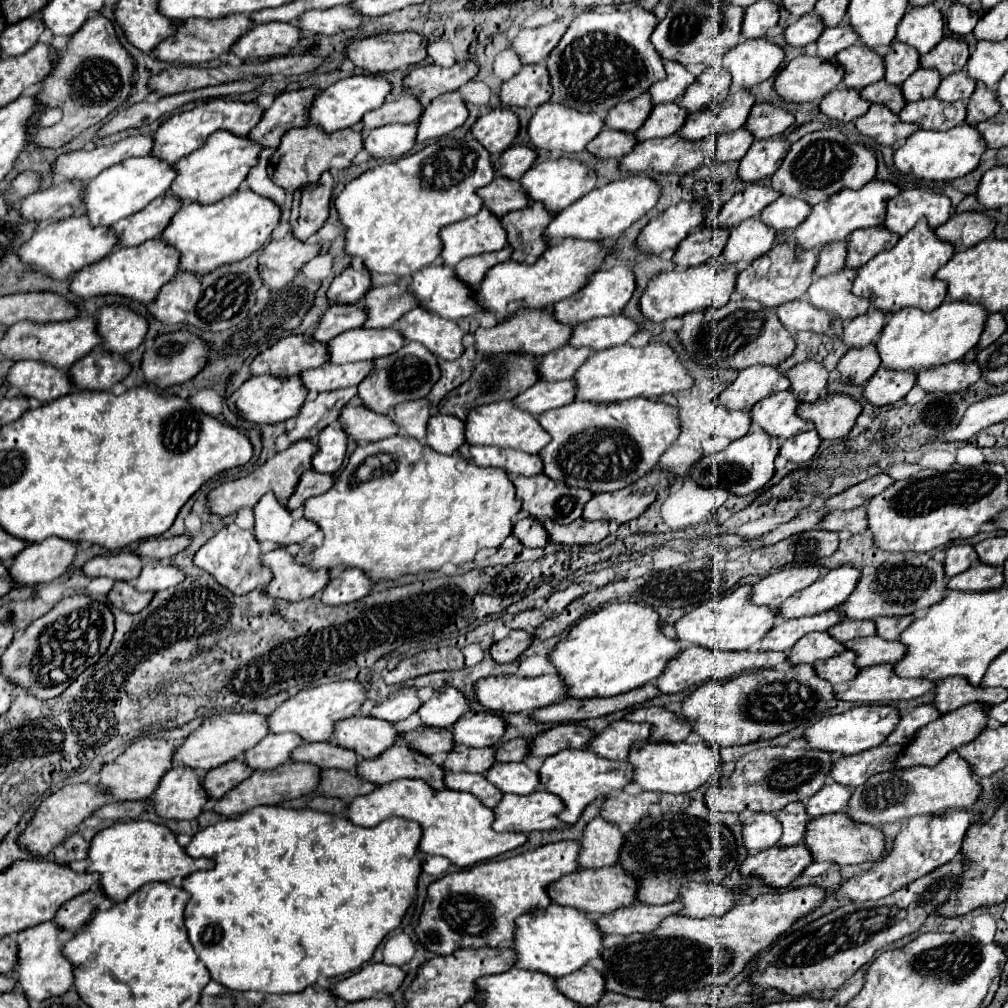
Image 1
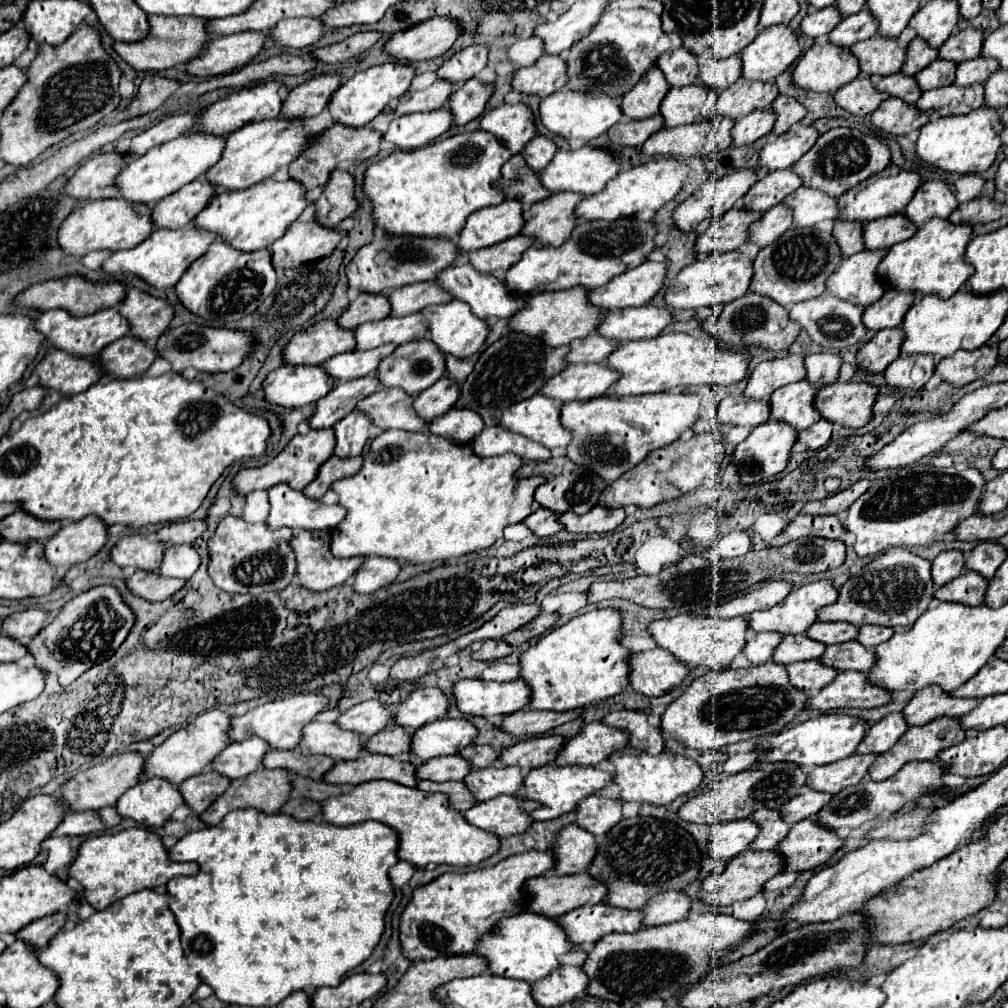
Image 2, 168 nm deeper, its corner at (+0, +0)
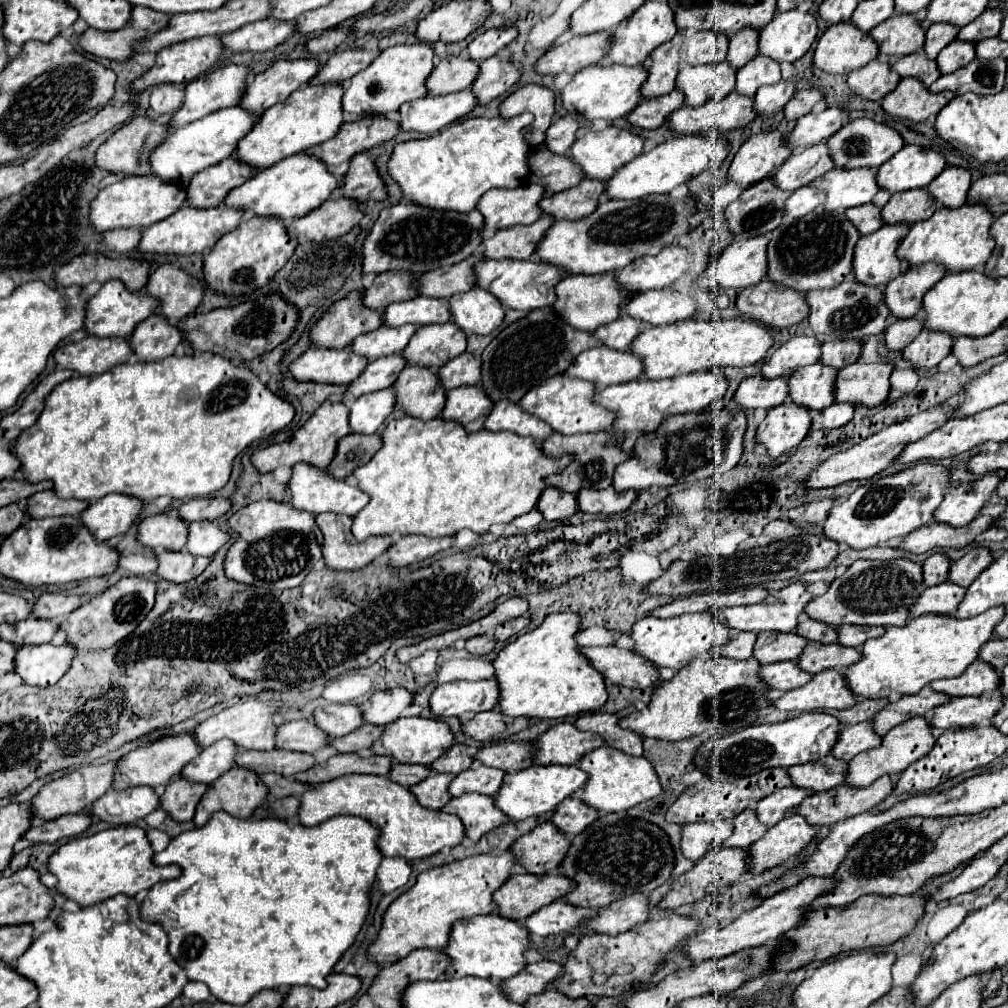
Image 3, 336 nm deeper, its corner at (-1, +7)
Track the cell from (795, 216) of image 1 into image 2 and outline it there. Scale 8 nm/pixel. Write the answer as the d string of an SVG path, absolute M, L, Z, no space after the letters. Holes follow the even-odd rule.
M802 186L784 202L792 208L794 222L798 226L814 226L822 220L836 220L836 216L840 216L838 198L814 188Z

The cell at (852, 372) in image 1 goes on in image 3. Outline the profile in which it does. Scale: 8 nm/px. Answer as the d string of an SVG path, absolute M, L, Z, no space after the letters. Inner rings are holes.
M899 319L897 323L887 325L885 345L887 349L901 351L905 345L909 345L909 341L913 341L913 337L917 337L917 333L921 333L921 319Z

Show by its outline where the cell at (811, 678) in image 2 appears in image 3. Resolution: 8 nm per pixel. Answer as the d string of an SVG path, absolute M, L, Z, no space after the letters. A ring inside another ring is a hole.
M779 661L779 663L771 663L771 665L763 665L761 679L767 681L769 687L773 687L773 689L791 691L791 689L797 689L797 687L809 683L813 679L813 675L803 671L795 661Z

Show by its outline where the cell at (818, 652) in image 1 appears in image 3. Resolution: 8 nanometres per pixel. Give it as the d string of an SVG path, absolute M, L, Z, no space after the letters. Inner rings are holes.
M769 631L769 633L761 633L757 637L753 657L761 665L777 663L777 661L785 661L785 659L797 659L803 653L805 645L807 645L807 641L803 637L797 637L797 633Z

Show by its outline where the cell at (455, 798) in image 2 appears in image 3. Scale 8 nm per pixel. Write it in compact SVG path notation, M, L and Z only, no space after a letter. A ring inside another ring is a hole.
M433 773L419 785L411 787L417 793L417 799L433 809L443 809L453 797L449 793L449 785L455 779L455 773Z

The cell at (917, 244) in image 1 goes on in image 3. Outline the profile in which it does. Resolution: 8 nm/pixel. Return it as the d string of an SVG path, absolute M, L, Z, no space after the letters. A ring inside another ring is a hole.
M963 205L957 209L937 209L931 219L919 221L907 233L907 237L897 247L897 257L905 259L911 267L921 267L927 263L943 265L947 273L961 271L983 271L985 261L993 253L993 239L989 237L991 213L983 205Z

